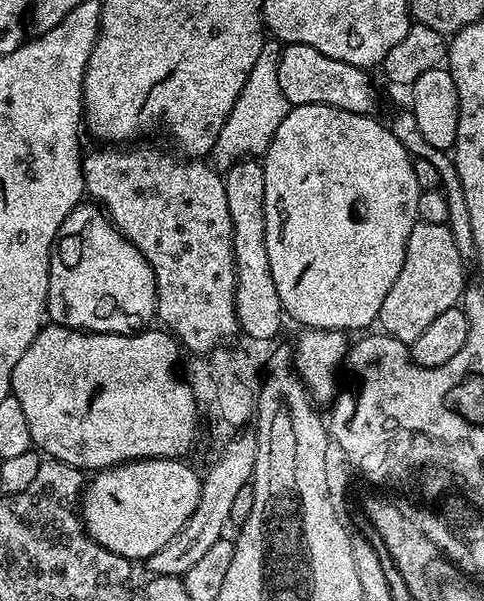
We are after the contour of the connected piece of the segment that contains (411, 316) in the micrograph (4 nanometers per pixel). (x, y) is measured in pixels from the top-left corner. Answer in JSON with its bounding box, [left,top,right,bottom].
[377,222,468,344]

